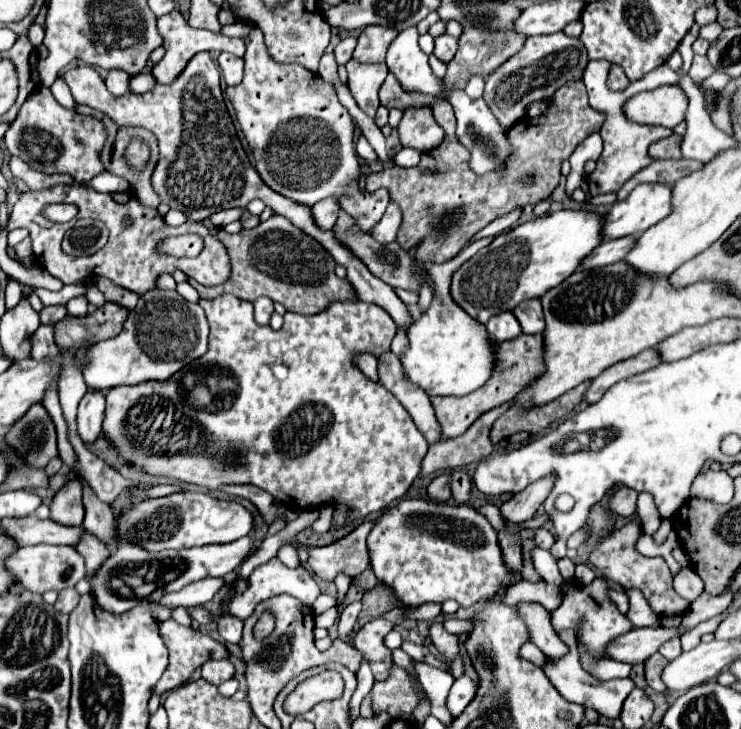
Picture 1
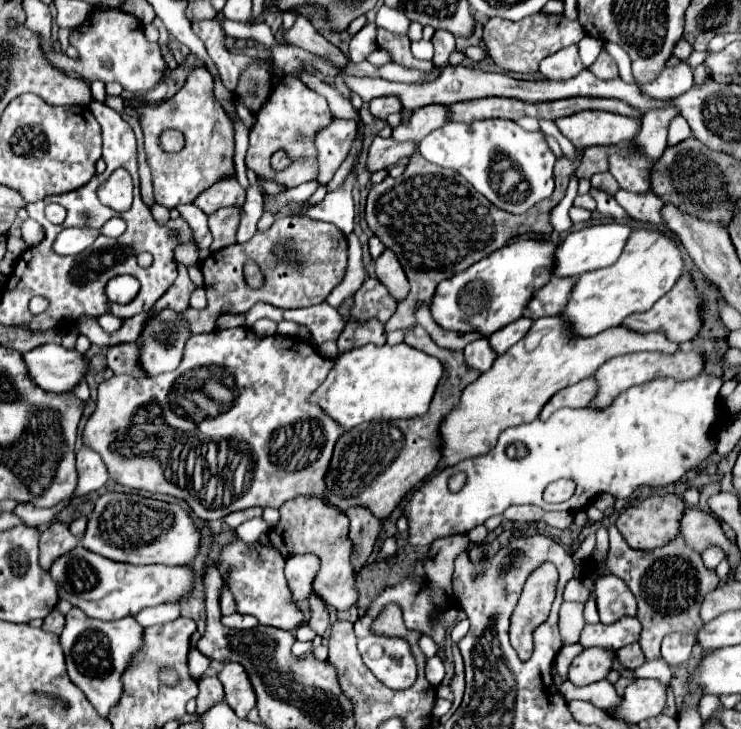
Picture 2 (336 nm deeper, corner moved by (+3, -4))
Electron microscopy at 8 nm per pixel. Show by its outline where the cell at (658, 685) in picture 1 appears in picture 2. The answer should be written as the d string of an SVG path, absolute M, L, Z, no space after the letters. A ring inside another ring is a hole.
M631 643L631 645L623 647L623 649L619 649L617 651L617 659L619 659L619 663L623 667L627 667L631 671L635 671L639 665L645 663L645 655L643 655L639 643Z

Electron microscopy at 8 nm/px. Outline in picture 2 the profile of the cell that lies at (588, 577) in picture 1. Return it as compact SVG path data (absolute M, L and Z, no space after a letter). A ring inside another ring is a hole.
M591 595L588 601L584 604L584 619L586 624L600 622L594 595Z

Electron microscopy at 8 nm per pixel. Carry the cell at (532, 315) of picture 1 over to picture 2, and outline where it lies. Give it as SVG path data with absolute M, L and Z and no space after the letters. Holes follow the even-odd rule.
M519 317L517 321L509 323L507 327L495 331L495 335L489 337L489 343L491 343L491 347L501 355L501 353L505 353L511 345L515 345L517 341L521 341L521 339L525 337L525 333L529 331L531 325L533 325L531 319L527 319L527 317Z

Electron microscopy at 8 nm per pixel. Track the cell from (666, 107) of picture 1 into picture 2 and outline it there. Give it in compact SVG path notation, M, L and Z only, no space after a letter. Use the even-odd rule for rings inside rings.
M583 111L571 117L557 119L555 125L575 147L619 145L631 141L641 127L641 119L605 111Z

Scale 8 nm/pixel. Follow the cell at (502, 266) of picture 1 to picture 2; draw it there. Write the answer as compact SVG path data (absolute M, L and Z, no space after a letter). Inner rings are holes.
M517 239L499 251L493 251L487 259L467 267L459 275L439 283L435 297L431 301L433 319L449 331L477 331L481 335L491 335L507 323L523 315L527 299L549 283L551 275L551 255L559 247L551 239Z

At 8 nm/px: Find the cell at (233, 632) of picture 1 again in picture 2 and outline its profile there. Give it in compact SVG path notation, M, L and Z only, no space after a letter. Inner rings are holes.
M233 613L229 617L221 619L223 625L231 627L231 629L253 629L257 625L257 619L253 615L241 615L241 613Z

